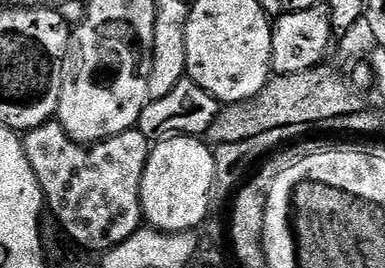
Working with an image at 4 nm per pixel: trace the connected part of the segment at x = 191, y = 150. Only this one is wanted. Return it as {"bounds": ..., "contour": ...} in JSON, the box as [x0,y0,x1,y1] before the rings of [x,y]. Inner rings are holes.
{"bounds":[140,136,216,234],"contour":[[[173,136],[160,141],[148,151],[146,172],[142,178],[140,206],[144,209],[144,222],[151,229],[165,234],[182,234],[205,225],[212,206],[212,185],[216,179],[216,156],[207,141],[196,136]]]}

